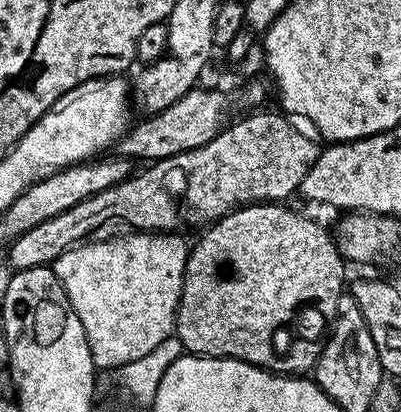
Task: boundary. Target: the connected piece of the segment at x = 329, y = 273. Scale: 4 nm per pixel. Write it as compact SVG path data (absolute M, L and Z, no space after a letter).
M257 203L233 209L231 213L213 221L203 230L197 245L193 244L188 250L188 262L184 272L184 286L180 296L180 306L176 312L176 327L174 336L184 344L189 354L201 357L233 357L239 361L245 361L256 365L260 369L269 369L271 373L285 375L304 375L315 366L320 358L320 350L330 332L330 322L336 315L336 304L340 294L345 292L344 268L346 262L340 256L340 248L336 246L333 234L328 233L312 217L299 213L296 209L287 209L284 203Z

